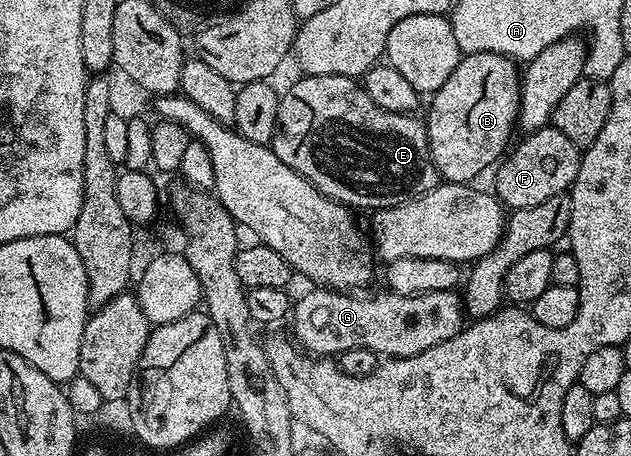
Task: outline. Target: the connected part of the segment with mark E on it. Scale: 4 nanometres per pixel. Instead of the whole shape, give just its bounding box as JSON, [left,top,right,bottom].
[272,75,440,210]

